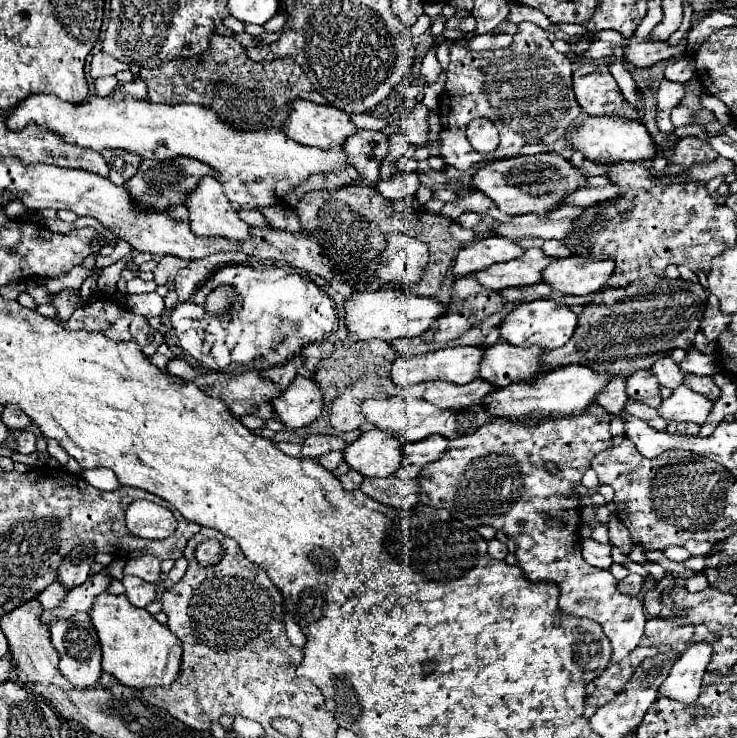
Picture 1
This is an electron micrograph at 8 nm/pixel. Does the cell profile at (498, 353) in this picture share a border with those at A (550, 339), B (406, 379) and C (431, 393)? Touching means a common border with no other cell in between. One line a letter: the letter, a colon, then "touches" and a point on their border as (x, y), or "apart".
A: touches (519, 346)
B: touches (481, 360)
C: touches (488, 381)

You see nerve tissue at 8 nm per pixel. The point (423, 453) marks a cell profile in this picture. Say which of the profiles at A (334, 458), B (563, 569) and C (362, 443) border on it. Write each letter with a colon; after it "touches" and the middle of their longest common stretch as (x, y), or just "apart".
A: apart
B: touches (439, 458)
C: touches (402, 456)

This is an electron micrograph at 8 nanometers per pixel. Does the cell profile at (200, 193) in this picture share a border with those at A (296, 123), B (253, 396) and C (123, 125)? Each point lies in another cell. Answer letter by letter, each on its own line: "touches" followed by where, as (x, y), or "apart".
A: apart
B: apart
C: touches (222, 188)

